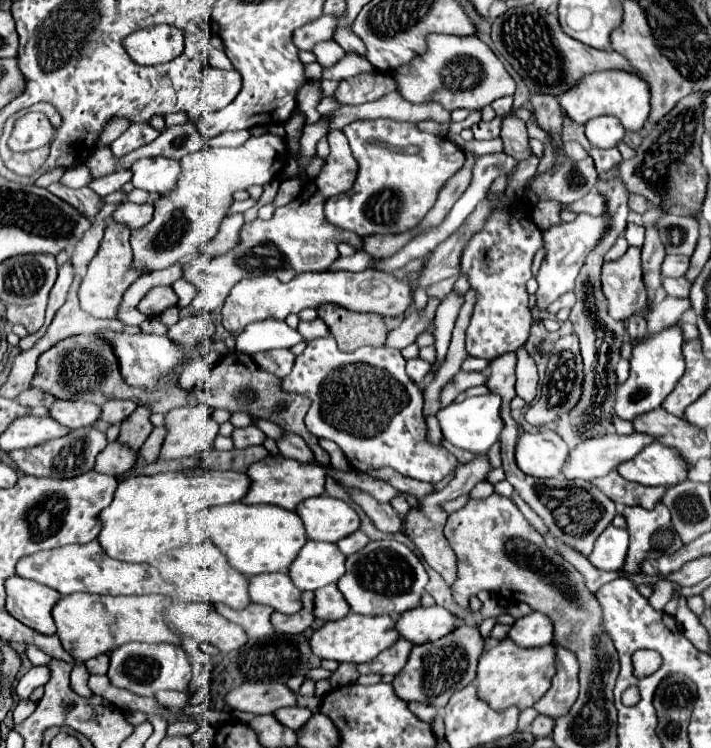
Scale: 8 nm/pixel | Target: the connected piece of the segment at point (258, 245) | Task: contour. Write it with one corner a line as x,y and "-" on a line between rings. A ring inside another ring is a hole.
331,131
327,135
331,153
321,169
321,173
305,185
305,189
287,205
277,207
273,217
263,221
255,219
245,223
239,233
239,243
219,257
197,255
189,263
183,263
183,279
193,283
197,293
191,305
197,311
215,311
227,299
233,285
245,277
263,277
279,273
307,273
307,271
327,271
327,267
339,257
337,245
349,243
355,250
361,250
363,241
351,231
339,229
325,219
323,205
331,195
349,191
357,177
357,159
351,153
349,141
343,131

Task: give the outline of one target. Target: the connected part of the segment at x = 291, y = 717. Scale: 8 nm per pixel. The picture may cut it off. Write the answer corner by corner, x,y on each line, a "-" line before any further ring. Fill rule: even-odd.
283,707
283,709
277,709
275,711
277,719
281,719
281,723
285,723
285,727
293,729
293,731
299,731
303,725
305,725
305,719
309,719
311,711
307,707

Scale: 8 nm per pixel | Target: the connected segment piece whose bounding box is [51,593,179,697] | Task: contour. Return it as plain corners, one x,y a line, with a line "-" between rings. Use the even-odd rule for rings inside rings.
73,593
61,597
53,607
56,635
61,639
63,648
75,659
70,675
71,688
79,695
93,695
87,687
89,672
85,661
97,657
101,653
109,653
115,647
121,647
131,641
147,641
147,643
179,643
179,635
169,629
165,621
165,611
169,609
171,599
163,595
129,595
129,597
103,597
89,593

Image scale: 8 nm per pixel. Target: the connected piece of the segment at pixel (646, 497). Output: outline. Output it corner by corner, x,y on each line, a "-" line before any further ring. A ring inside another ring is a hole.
617,469
609,471
601,479
593,479
593,485
597,485
613,503
619,505
641,505
645,509
653,509
655,503
663,497
663,487
643,487
639,483
631,483
623,479

